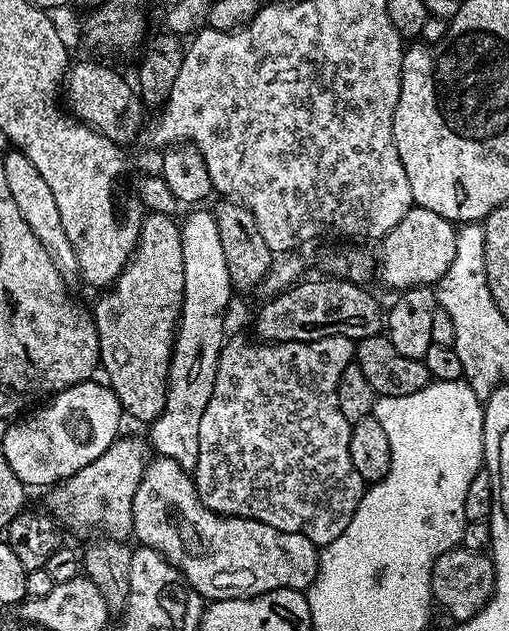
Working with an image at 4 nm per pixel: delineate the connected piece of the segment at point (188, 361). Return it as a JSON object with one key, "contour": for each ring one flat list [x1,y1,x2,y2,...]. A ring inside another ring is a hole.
{"contour":[[172,354,168,369,168,392,162,414,149,427,149,443,161,457,174,459,178,465,193,471,198,458,198,431,202,415,213,395,217,366,202,366,192,360,192,354]]}

